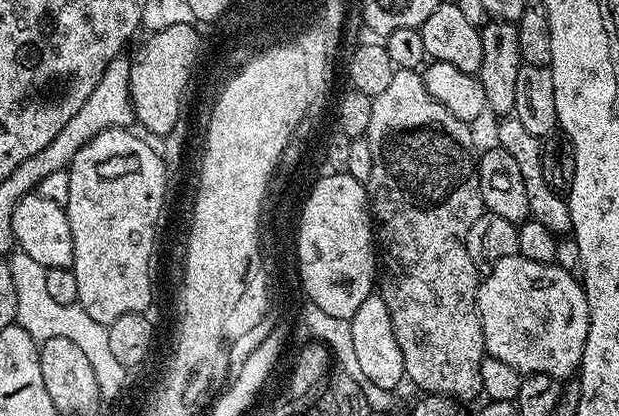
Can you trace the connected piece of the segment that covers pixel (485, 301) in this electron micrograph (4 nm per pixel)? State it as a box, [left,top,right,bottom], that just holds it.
[477,253,589,380]

